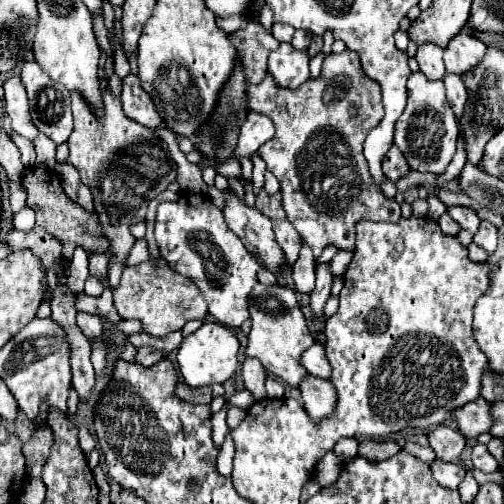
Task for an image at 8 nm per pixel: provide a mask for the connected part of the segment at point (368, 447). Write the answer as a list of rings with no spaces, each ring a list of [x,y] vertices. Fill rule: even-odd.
[[[362,440],[360,442],[360,450],[358,454],[372,460],[372,462],[378,462],[378,460],[386,460],[386,458],[392,458],[396,452],[400,450],[400,446],[396,442],[382,442],[382,440]]]

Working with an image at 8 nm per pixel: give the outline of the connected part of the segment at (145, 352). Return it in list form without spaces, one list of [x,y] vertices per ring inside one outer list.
[[[142,346],[142,348],[136,348],[136,362],[150,368],[154,364],[158,364],[162,360],[162,352],[156,350],[156,348],[150,348],[150,346]]]

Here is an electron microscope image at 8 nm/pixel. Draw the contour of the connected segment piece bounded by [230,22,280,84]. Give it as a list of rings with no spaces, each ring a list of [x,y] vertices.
[[[252,22],[244,30],[230,34],[230,42],[238,50],[238,58],[244,66],[248,84],[262,82],[262,78],[266,76],[266,60],[280,42],[270,38],[270,34],[258,22]]]

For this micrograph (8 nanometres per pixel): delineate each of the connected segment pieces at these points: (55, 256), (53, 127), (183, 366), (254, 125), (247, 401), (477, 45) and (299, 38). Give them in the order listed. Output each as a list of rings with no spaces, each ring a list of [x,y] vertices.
[[[36,226],[32,232],[18,232],[18,230],[12,230],[4,244],[14,252],[14,250],[30,250],[34,252],[34,256],[38,256],[44,264],[44,270],[54,270],[60,266],[62,262],[62,256],[60,256],[60,242],[50,236],[44,228]]]
[[[26,62],[20,76],[28,92],[30,116],[34,126],[54,144],[66,142],[72,130],[68,90],[54,84],[36,62]]]
[[[204,322],[196,332],[192,332],[190,336],[186,336],[182,340],[178,354],[176,354],[178,372],[180,372],[182,380],[192,388],[222,384],[228,378],[232,378],[238,368],[238,360],[236,360],[238,348],[240,348],[238,338],[234,336],[234,332],[230,328],[216,324],[216,322]]]
[[[250,112],[238,138],[236,146],[236,158],[240,156],[252,156],[264,142],[268,142],[274,136],[272,120],[260,112]]]
[[[242,390],[242,392],[236,392],[234,396],[230,396],[230,398],[226,400],[226,404],[228,404],[228,406],[238,406],[238,408],[246,410],[246,408],[250,408],[250,406],[254,404],[254,396],[252,396],[248,390]]]
[[[460,32],[458,38],[452,38],[444,50],[446,70],[452,74],[464,74],[466,70],[478,66],[486,52],[486,46],[472,34]]]
[[[296,30],[291,44],[296,50],[306,50],[311,43],[311,34],[304,30]]]

